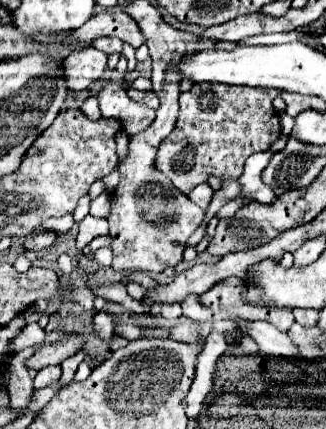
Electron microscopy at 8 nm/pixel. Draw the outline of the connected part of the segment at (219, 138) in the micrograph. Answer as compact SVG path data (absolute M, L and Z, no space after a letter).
M197 83L191 91L181 93L179 103L179 121L173 133L163 141L157 151L155 167L165 173L173 185L183 193L189 195L193 187L199 183L207 183L209 175L221 179L239 179L243 173L243 163L249 155L257 151L267 151L269 145L281 135L281 125L277 113L273 109L273 99L279 95L275 89L247 89L247 87L231 87L223 83Z

